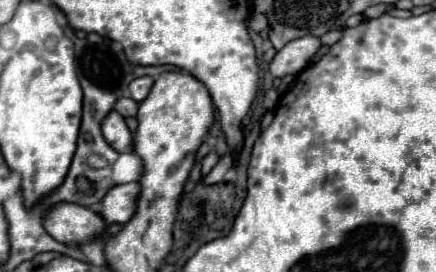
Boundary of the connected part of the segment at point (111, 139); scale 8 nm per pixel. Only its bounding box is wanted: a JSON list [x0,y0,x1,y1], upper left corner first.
[102,111,132,153]

